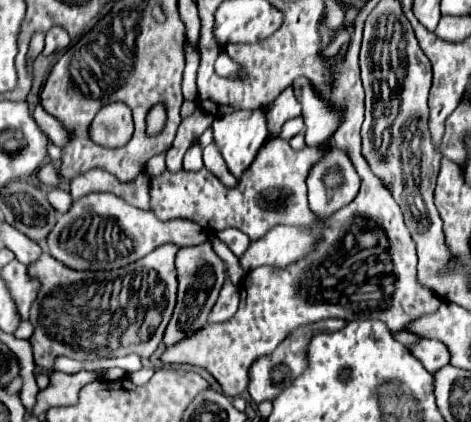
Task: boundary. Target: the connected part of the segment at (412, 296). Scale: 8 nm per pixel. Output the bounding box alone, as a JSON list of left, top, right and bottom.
[161,52,441,396]

